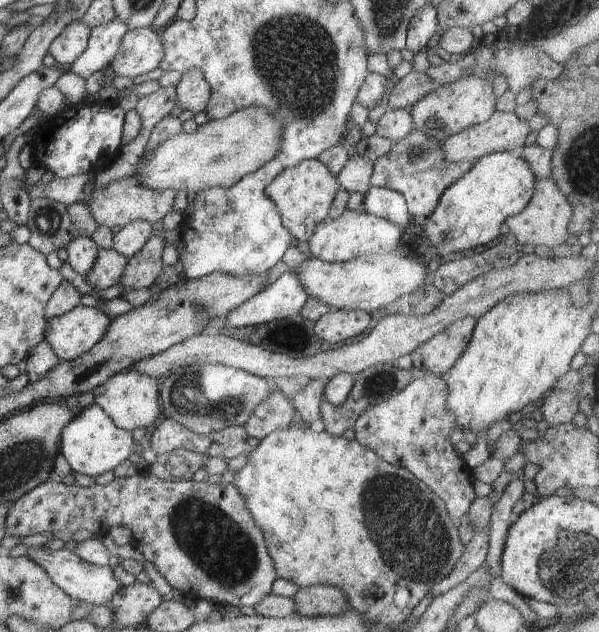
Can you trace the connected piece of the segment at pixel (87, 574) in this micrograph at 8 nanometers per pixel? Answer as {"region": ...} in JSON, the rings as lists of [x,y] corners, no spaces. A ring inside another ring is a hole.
{"region":[[[31,546],[28,556],[44,567],[44,570],[50,575],[58,588],[79,601],[86,601],[98,606],[107,605],[122,586],[122,583],[113,576],[111,565],[101,567],[90,564],[85,560],[81,560],[74,551],[67,549],[46,551],[44,546]]]}

